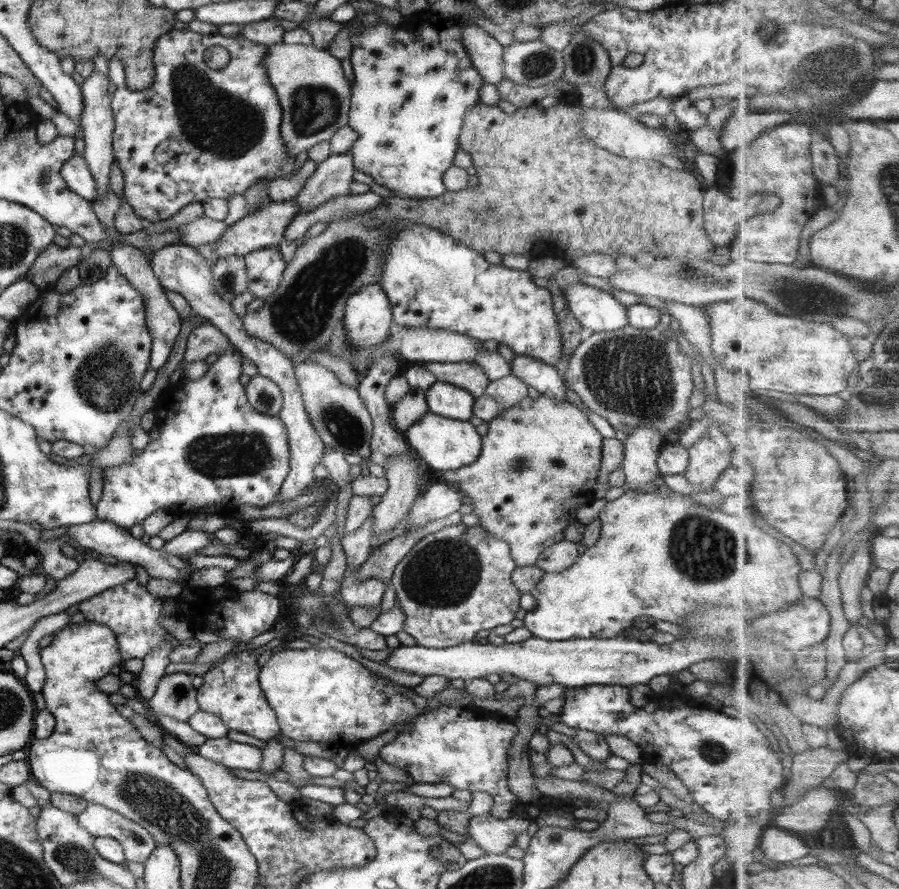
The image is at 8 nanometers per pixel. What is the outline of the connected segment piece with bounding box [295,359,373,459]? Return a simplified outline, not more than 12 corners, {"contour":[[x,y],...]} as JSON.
{"contour":[[308,359],[295,377],[326,448],[371,455],[373,420],[357,389]]}

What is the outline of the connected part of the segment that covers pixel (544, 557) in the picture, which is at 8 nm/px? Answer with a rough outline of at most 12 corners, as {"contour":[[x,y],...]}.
{"contour":[[558,541],[535,562],[545,573],[568,570],[579,557],[577,542]]}

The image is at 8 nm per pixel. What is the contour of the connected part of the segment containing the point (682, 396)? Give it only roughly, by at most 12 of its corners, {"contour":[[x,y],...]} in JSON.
{"contour":[[661,328],[587,333],[563,379],[616,430],[689,418]]}

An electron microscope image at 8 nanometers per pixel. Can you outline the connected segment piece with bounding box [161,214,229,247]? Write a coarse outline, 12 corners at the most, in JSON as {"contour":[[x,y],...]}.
{"contour":[[204,214],[167,228],[178,231],[180,245],[213,245],[228,228]]}

